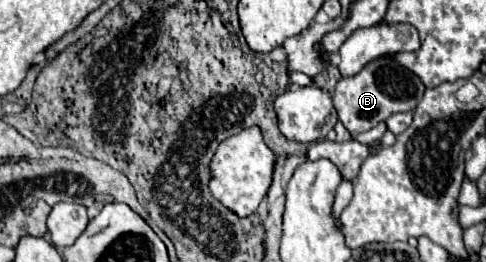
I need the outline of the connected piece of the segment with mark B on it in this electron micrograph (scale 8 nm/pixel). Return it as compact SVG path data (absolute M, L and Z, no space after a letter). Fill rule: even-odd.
M374 60L356 76L342 78L336 84L332 100L338 118L350 132L366 132L394 112L414 110L420 102L420 96L424 96L424 90L426 86L422 80L408 68L400 66L396 60Z

